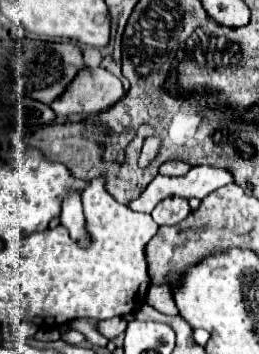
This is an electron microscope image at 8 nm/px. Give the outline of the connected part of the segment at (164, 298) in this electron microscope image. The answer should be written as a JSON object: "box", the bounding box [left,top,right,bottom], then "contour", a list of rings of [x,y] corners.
{"box":[145,286,179,314],"contour":[[[149,286],[147,290],[147,300],[145,300],[149,306],[157,308],[159,312],[163,314],[179,314],[177,312],[177,306],[175,306],[175,300],[171,296],[171,290],[167,290],[167,286]]]}

